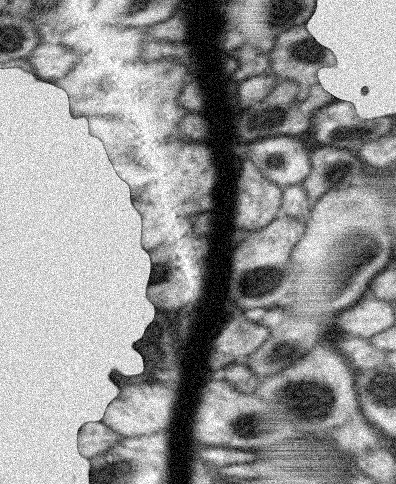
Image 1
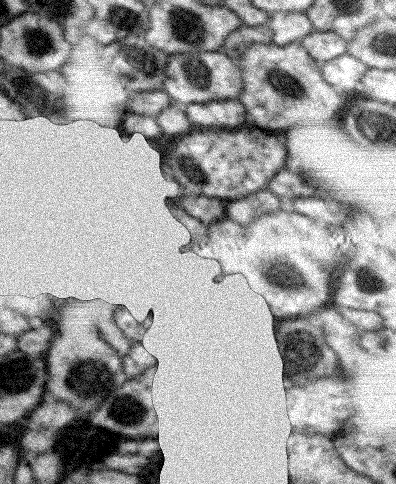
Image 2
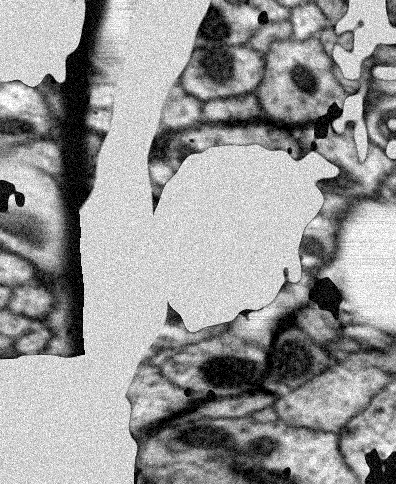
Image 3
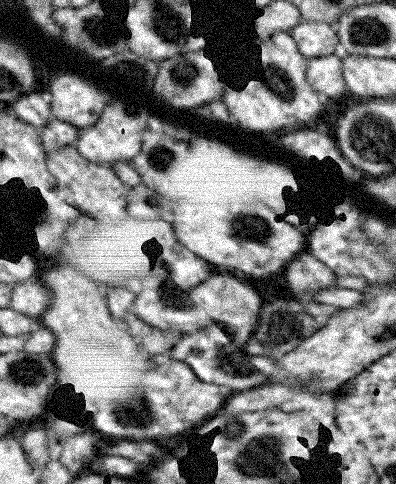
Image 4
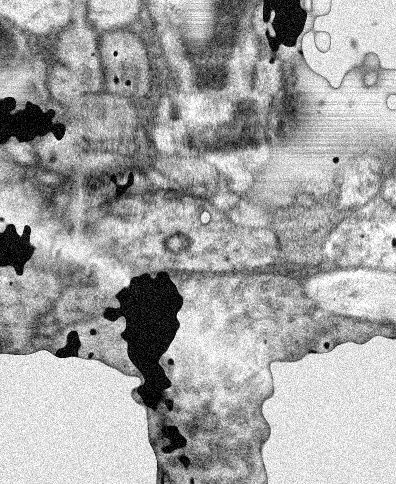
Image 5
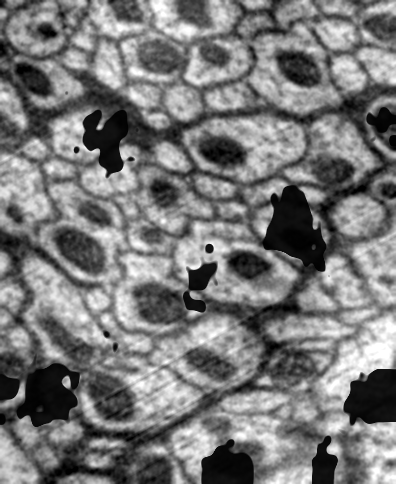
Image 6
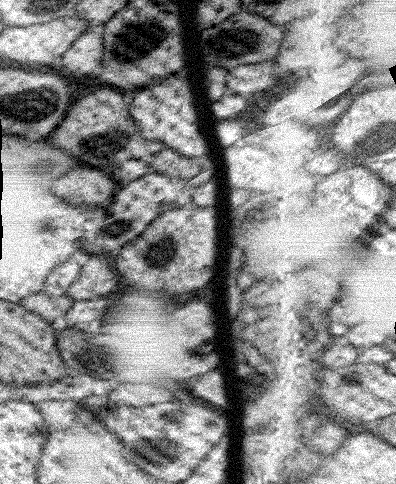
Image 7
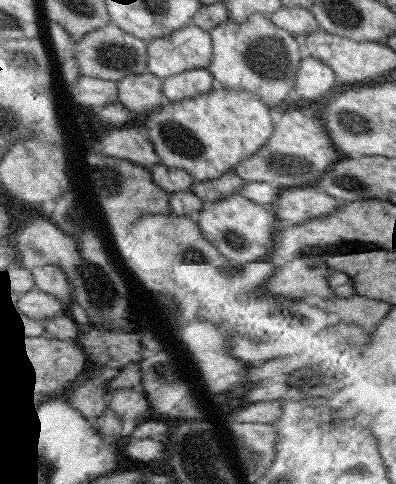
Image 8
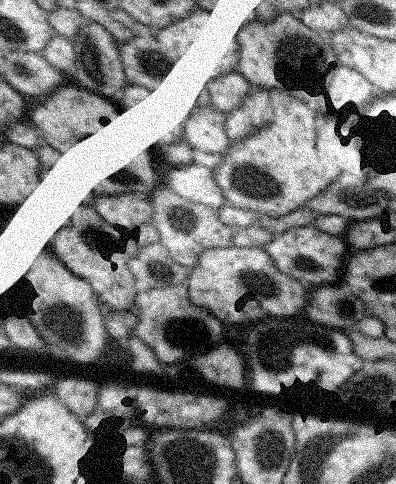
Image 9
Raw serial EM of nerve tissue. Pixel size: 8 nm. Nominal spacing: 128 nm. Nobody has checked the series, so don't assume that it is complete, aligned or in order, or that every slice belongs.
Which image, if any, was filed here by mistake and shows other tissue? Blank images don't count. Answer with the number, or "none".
5

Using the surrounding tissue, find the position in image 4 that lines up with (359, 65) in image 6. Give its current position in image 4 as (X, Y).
(337, 68)

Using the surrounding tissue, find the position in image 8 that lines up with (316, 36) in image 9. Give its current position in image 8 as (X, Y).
(283, 30)

